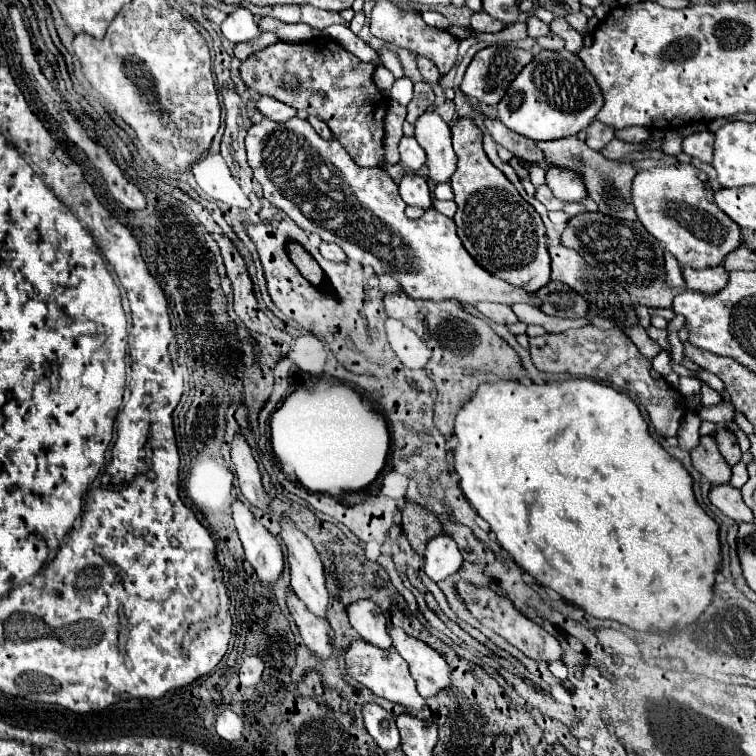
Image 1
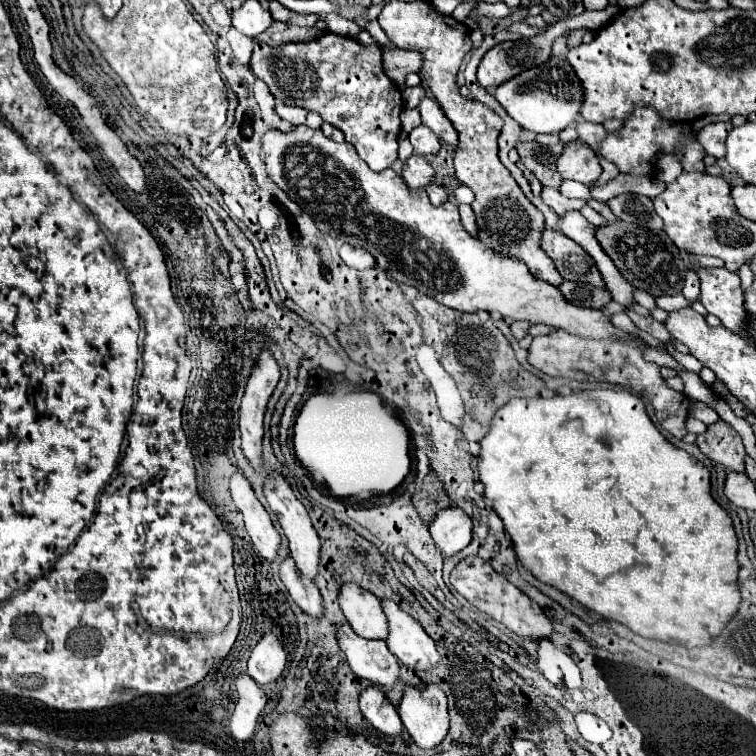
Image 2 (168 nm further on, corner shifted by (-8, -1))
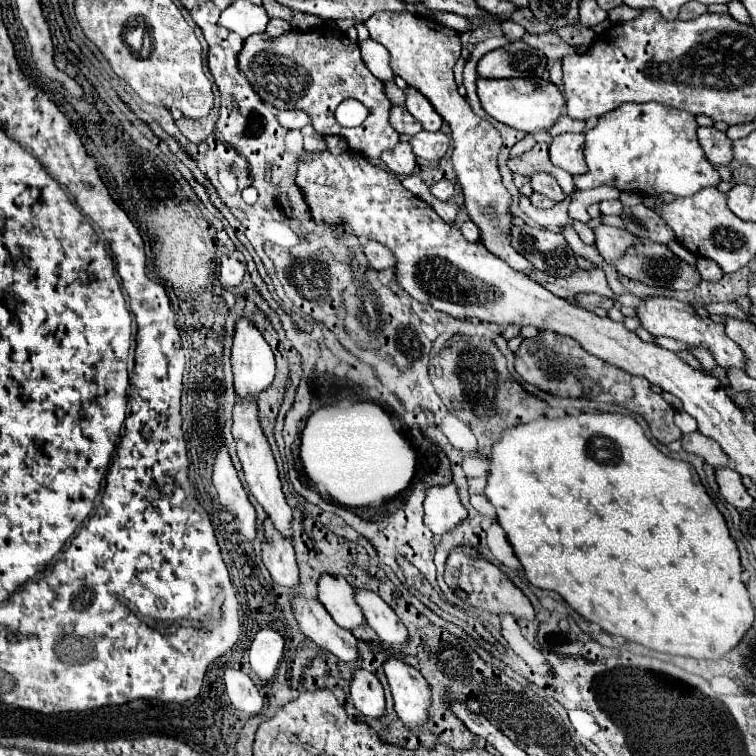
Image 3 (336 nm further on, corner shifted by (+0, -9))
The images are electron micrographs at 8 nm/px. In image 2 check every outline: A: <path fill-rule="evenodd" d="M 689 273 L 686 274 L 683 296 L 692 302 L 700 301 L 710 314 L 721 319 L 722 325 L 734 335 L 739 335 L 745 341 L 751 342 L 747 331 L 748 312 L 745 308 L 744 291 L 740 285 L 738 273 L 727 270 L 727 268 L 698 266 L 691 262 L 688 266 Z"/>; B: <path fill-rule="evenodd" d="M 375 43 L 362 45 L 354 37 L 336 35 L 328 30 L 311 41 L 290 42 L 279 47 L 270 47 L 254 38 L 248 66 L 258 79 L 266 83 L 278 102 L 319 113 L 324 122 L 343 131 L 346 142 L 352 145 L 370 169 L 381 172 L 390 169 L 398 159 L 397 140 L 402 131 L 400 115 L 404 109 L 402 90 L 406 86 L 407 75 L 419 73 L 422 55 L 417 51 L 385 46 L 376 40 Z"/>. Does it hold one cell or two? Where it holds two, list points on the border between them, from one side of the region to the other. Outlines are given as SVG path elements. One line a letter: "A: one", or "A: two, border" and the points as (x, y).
A: two, border (689, 273), (693, 272), (697, 275), (699, 300)
B: two, border (376, 43), (380, 50), (381, 65), (385, 74), (401, 90)

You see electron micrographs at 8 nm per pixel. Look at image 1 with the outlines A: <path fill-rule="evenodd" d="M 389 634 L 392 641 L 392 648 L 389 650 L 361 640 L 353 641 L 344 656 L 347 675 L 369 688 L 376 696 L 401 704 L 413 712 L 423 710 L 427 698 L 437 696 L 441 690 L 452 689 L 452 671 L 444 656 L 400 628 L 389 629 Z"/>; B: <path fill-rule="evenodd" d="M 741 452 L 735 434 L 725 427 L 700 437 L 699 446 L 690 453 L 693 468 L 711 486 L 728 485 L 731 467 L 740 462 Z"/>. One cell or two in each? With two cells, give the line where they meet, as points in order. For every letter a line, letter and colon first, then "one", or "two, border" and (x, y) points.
A: two, border (393, 646), (406, 662), (409, 673), (416, 683), (416, 689), (426, 698)
B: two, border (712, 433), (718, 451), (731, 466)

